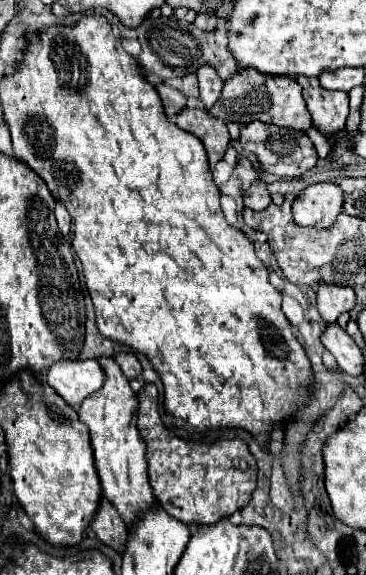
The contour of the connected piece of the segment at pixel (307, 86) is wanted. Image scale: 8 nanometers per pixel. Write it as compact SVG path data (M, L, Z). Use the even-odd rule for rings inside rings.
M296 77L296 81L302 85L302 95L316 129L324 135L340 131L348 117L348 93L328 91L312 77Z

